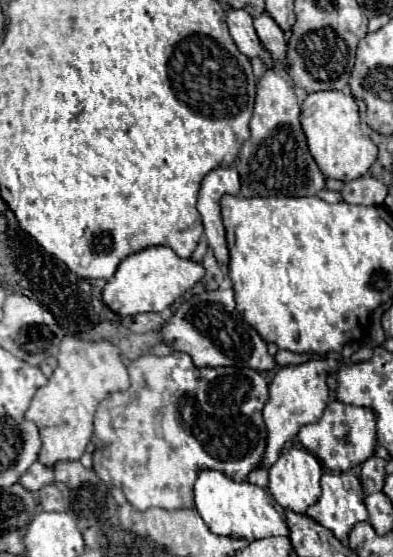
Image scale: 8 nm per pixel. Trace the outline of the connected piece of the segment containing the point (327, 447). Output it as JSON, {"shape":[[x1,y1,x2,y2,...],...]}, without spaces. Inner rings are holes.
{"shape":[[338,400,330,402,322,414,322,418,314,424,306,424,298,432,300,444,312,452,328,470,342,472,350,470,356,464,362,464,366,458,372,456,376,446,376,432,374,432,374,416,368,414,364,408,354,408,342,404],[348,430,350,430,350,444,348,444]]}

